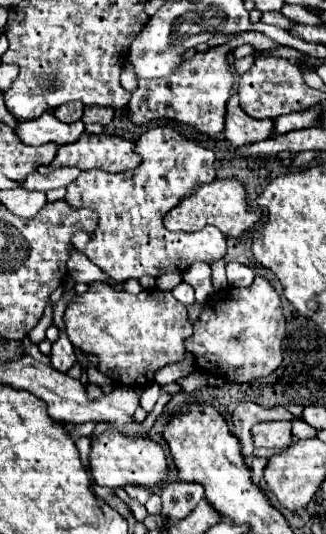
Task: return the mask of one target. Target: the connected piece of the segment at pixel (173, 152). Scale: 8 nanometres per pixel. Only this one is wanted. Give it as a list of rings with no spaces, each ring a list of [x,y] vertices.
[[[156,126],[144,132],[136,142],[136,152],[144,158],[136,170],[120,174],[88,170],[80,172],[80,176],[66,186],[64,200],[70,206],[98,212],[94,234],[74,234],[72,246],[118,282],[140,278],[142,274],[158,278],[166,272],[184,272],[194,262],[212,264],[224,258],[226,238],[214,226],[186,234],[170,232],[162,224],[166,212],[192,194],[198,184],[210,183],[216,178],[214,152],[186,140],[170,126]]]

